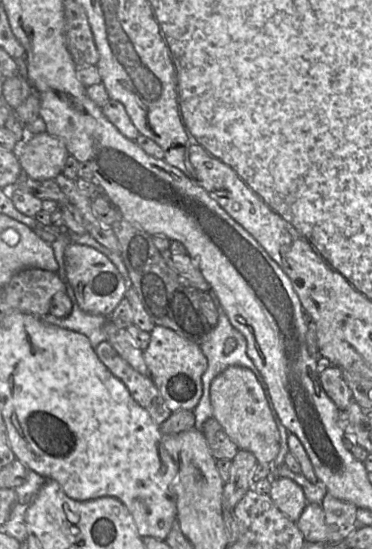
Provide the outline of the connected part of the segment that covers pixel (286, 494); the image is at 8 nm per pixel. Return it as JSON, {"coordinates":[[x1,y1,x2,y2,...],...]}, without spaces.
{"coordinates":[[272,478,270,497,277,508,295,523,308,504,302,487,289,478]]}

